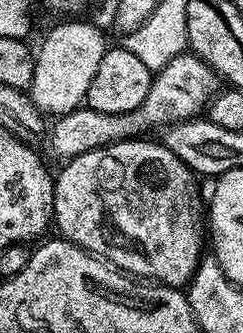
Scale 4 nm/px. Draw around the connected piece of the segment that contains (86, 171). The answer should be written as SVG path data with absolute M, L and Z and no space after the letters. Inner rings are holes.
M145 141L112 142L110 146L95 148L68 159L53 184L52 221L57 228L56 233L65 241L73 242L88 254L104 258L109 265L135 278L181 288L201 265L201 245L207 242L206 235L201 235L203 210L197 207L197 194L193 191L195 175L160 141Z

